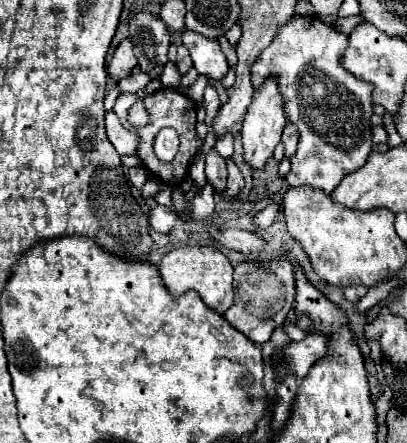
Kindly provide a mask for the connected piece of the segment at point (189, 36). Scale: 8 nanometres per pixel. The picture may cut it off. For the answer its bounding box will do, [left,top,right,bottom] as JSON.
[182,29,228,79]

